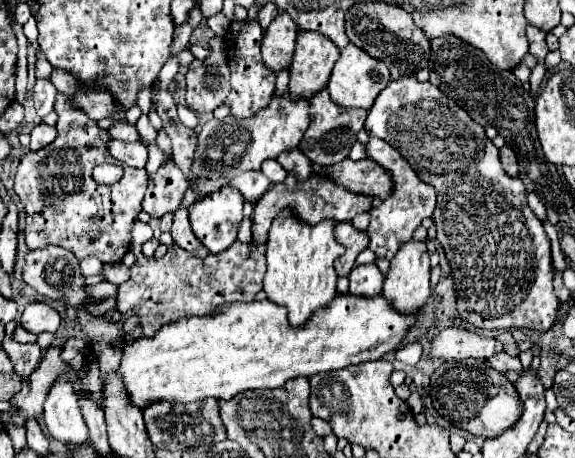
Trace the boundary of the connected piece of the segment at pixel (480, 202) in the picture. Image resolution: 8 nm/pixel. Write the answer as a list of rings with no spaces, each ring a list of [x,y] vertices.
[[[414,76],[412,78],[400,78],[396,82],[390,82],[382,92],[380,98],[376,98],[372,110],[368,112],[366,124],[364,124],[366,132],[370,136],[382,138],[386,140],[390,146],[394,146],[406,160],[408,164],[414,168],[414,172],[418,174],[418,178],[426,184],[430,184],[436,192],[438,192],[438,206],[434,210],[434,224],[438,230],[438,242],[450,262],[452,268],[452,276],[454,276],[454,288],[456,288],[456,310],[460,320],[464,320],[468,326],[472,328],[484,328],[484,330],[502,330],[502,328],[532,328],[532,330],[550,330],[554,326],[556,314],[558,314],[558,298],[554,294],[552,288],[552,280],[554,280],[554,268],[552,268],[552,260],[550,260],[550,240],[544,232],[542,222],[532,214],[532,210],[526,204],[526,188],[522,184],[522,180],[518,178],[510,178],[498,160],[498,150],[492,146],[492,142],[486,138],[484,126],[476,124],[464,110],[460,110],[460,106],[456,106],[454,102],[448,102],[448,98],[444,98],[444,94],[440,90],[436,90],[436,86],[432,86],[430,82],[420,84]]]

